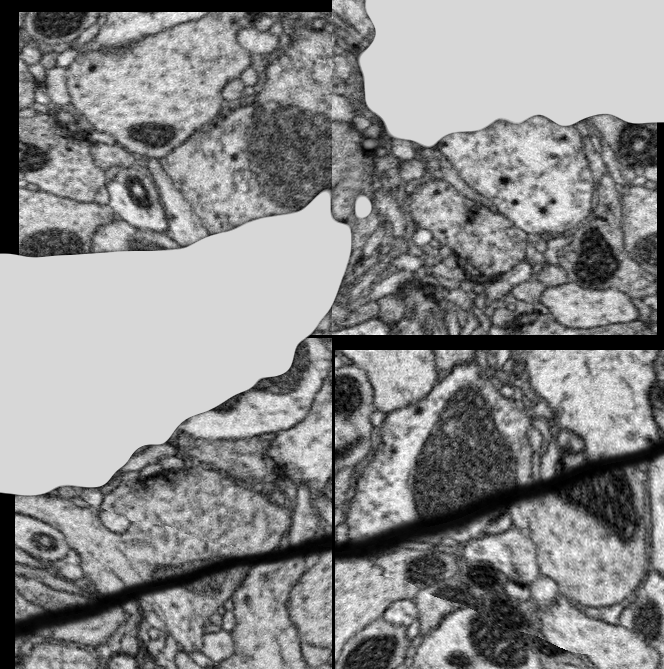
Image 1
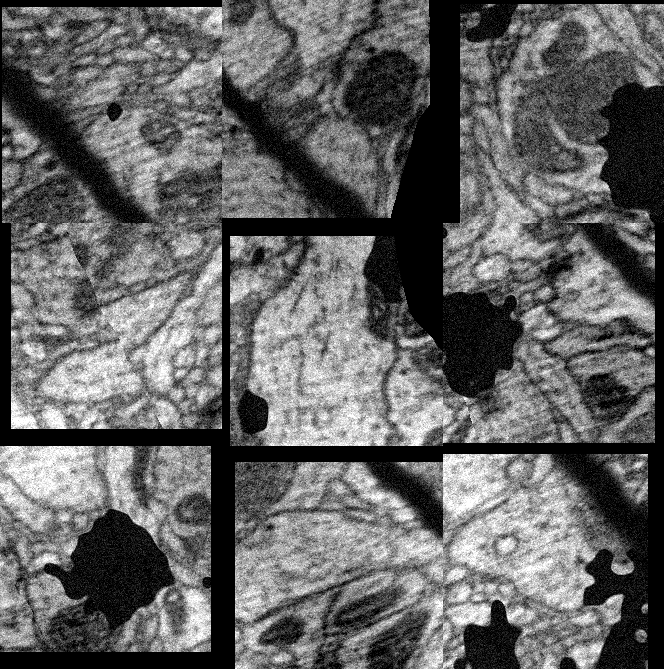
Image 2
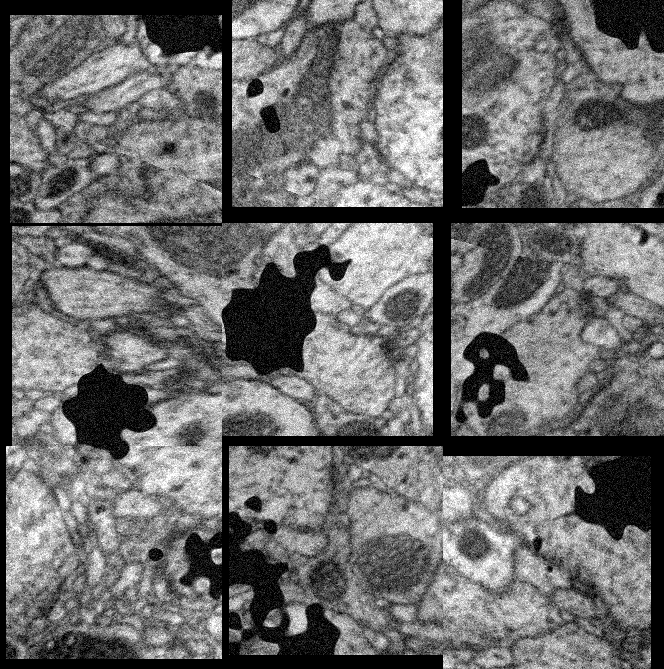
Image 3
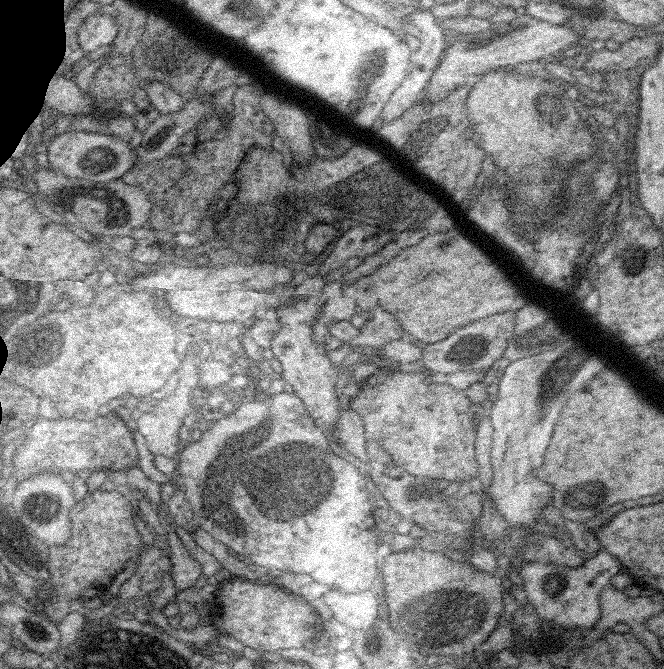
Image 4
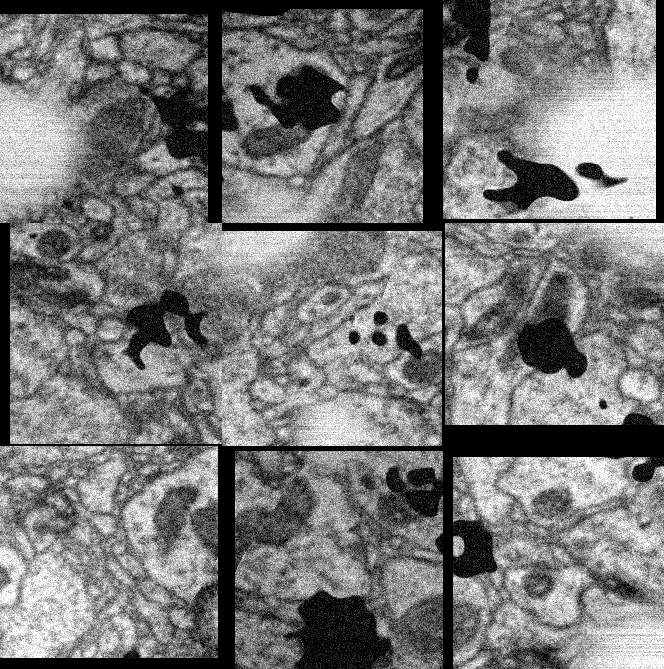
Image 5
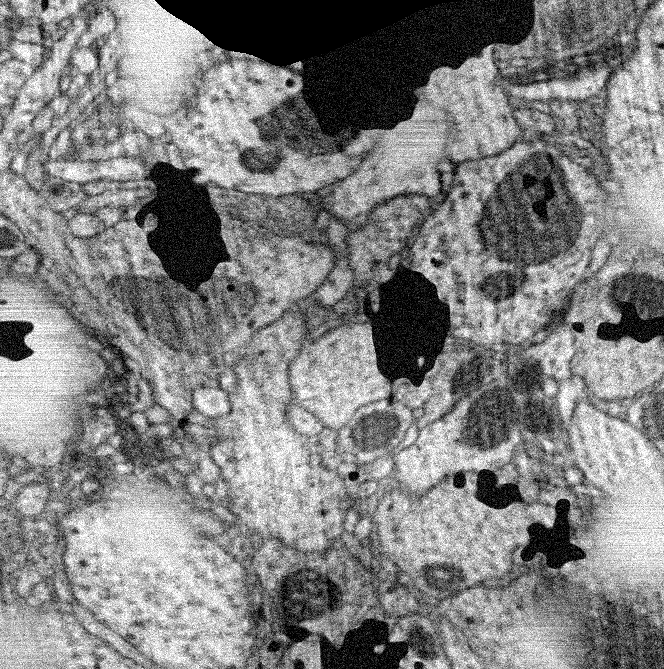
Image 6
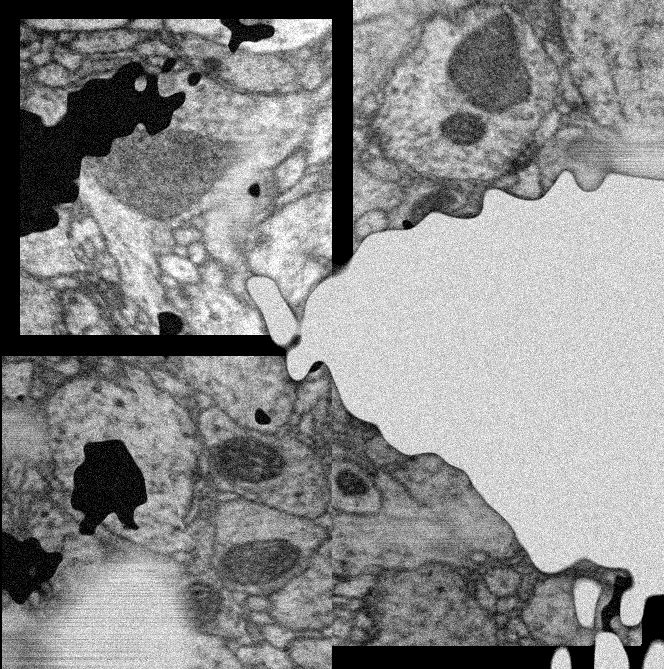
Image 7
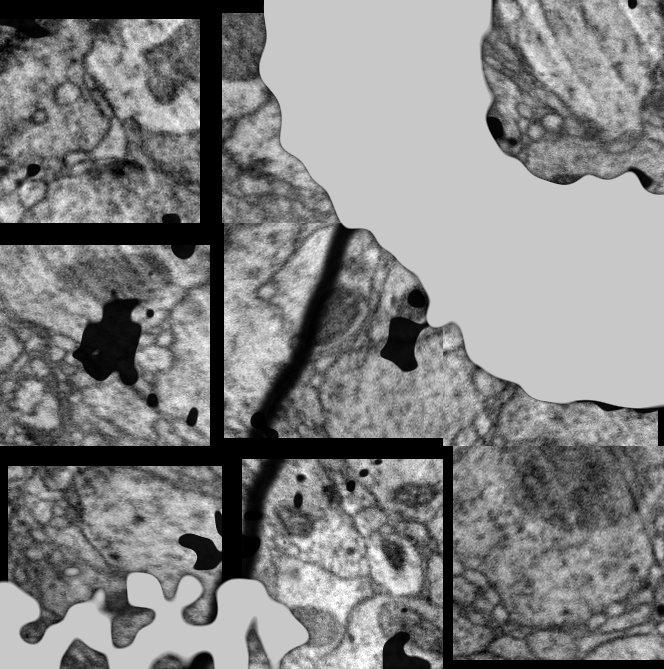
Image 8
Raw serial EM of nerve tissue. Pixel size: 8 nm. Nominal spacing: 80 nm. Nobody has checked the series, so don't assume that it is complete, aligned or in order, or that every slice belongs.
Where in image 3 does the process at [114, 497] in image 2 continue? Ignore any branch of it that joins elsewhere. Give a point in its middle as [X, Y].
[532, 272]

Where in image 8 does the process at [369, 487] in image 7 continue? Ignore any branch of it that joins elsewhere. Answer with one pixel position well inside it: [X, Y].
[391, 560]

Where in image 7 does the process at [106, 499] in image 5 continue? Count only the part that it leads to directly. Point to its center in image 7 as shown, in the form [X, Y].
[15, 379]

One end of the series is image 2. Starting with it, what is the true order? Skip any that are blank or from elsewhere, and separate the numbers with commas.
2, 4, 5, 3, 7, 6, 1, 8

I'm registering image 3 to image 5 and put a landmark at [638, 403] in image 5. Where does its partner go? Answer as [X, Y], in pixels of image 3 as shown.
[605, 354]

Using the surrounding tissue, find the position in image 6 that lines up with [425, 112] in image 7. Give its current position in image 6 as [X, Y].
[460, 273]

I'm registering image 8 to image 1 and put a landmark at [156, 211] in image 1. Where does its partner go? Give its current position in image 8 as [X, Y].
[417, 579]

